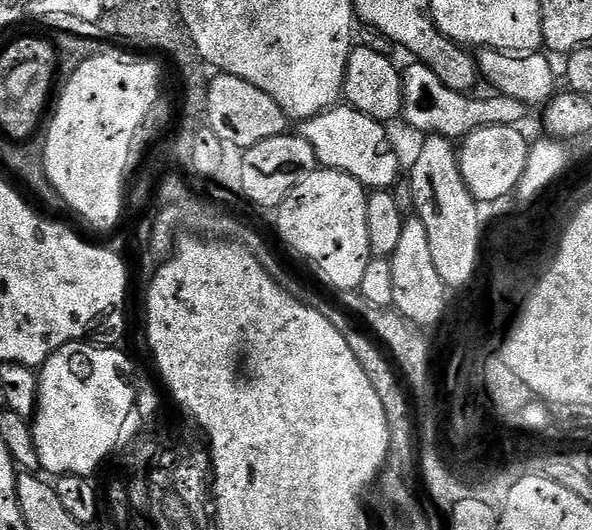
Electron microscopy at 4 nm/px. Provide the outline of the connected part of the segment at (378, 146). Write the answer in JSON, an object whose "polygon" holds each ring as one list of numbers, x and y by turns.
{"polygon":[[337,104,313,118,303,119,299,126,300,137,312,145,316,161,323,169,346,172,346,176,354,176,354,180,372,192,391,191,402,178,400,158,388,143,385,123,358,112,353,106]]}

